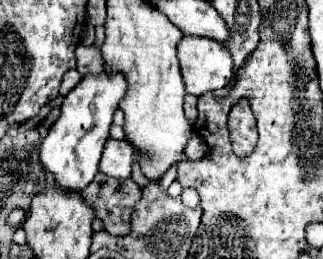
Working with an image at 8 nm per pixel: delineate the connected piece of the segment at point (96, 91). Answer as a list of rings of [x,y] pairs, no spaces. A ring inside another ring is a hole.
[[[102,72],[100,76],[88,74],[80,84],[64,98],[62,114],[52,124],[48,136],[40,144],[40,164],[46,176],[60,188],[82,192],[98,172],[98,162],[108,140],[108,130],[112,124],[114,110],[118,108],[122,96],[126,94],[124,76],[110,76]]]

